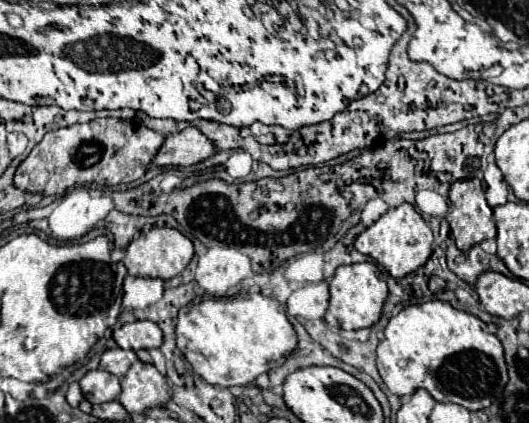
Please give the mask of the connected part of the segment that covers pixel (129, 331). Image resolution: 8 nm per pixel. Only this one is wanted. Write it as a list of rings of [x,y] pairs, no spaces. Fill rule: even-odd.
[[[152,321],[126,323],[120,329],[113,330],[112,338],[124,350],[140,351],[162,345],[162,331]]]

